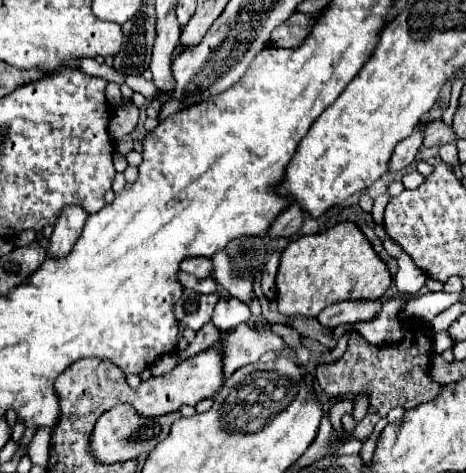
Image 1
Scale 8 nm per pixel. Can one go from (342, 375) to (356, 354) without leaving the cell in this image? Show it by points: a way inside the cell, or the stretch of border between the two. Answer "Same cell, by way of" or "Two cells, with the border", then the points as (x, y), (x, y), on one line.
Same cell, by way of (350, 365)

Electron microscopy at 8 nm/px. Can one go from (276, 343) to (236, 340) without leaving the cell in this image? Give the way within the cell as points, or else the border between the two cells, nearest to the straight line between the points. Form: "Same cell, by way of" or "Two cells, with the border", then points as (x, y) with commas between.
Same cell, by way of (256, 343)

